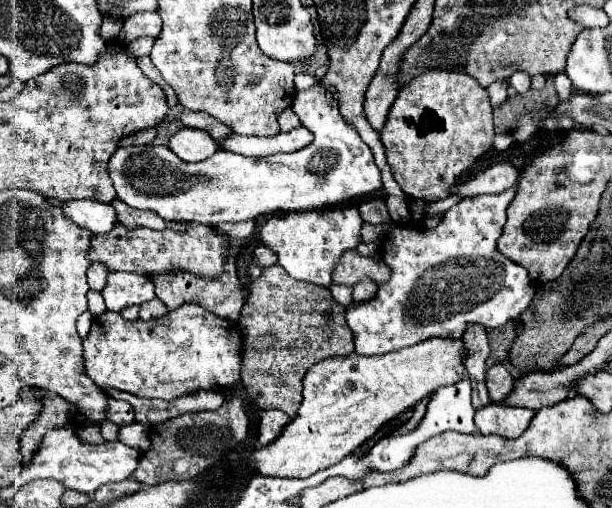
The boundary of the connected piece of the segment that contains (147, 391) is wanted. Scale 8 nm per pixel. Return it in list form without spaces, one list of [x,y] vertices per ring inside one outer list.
[[[184,304],[182,308],[176,308],[174,312],[168,312],[164,314],[162,318],[158,320],[150,320],[150,322],[144,322],[144,320],[136,320],[136,322],[126,322],[122,320],[122,316],[118,312],[104,312],[100,316],[96,316],[92,320],[92,328],[90,328],[90,334],[84,338],[84,368],[86,372],[90,374],[90,378],[100,386],[100,388],[114,388],[114,390],[122,390],[122,392],[130,392],[134,396],[144,396],[144,398],[162,398],[162,400],[174,400],[174,398],[180,398],[180,396],[186,396],[186,394],[194,394],[198,390],[220,390],[220,388],[226,388],[226,386],[232,386],[240,380],[240,332],[236,328],[234,322],[226,320],[226,318],[218,318],[210,312],[206,312],[204,308],[200,308],[198,304]]]

